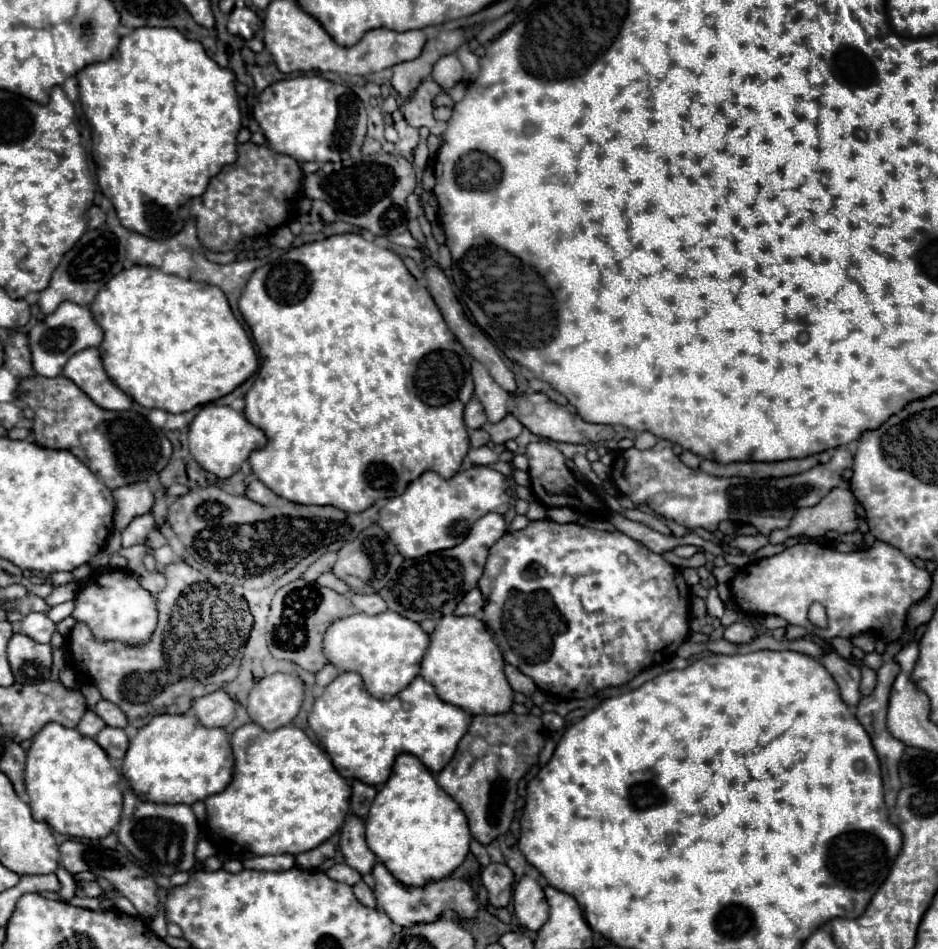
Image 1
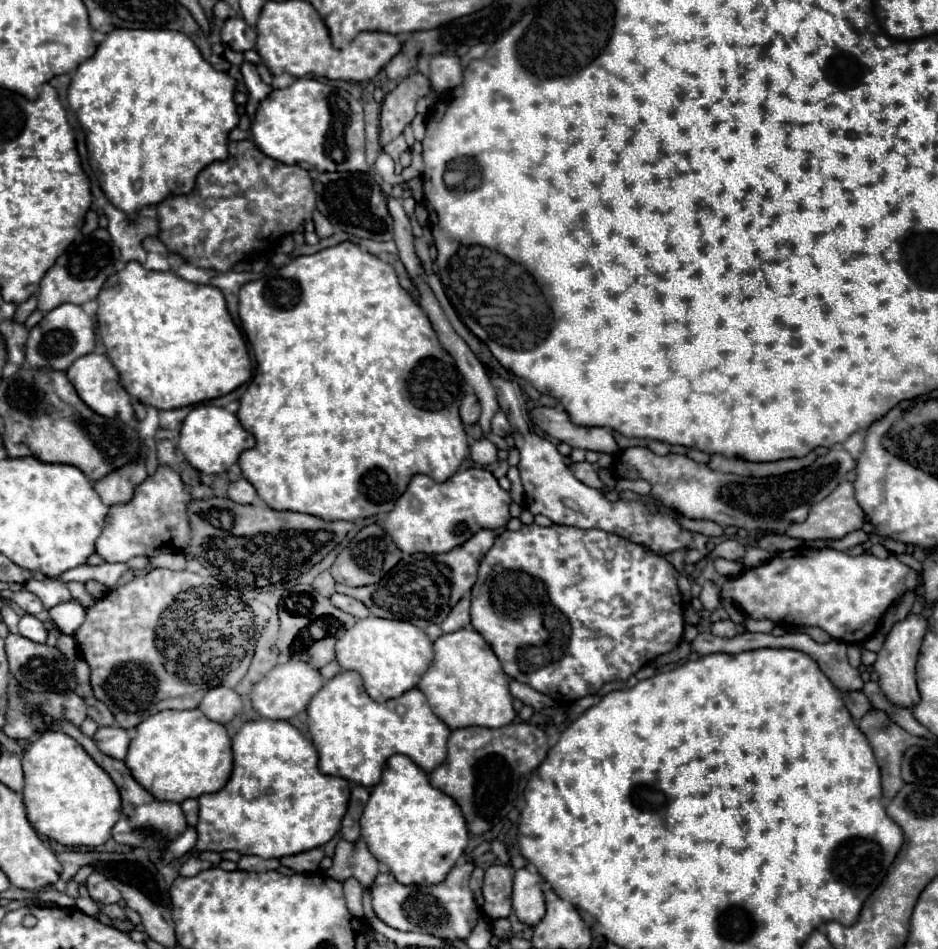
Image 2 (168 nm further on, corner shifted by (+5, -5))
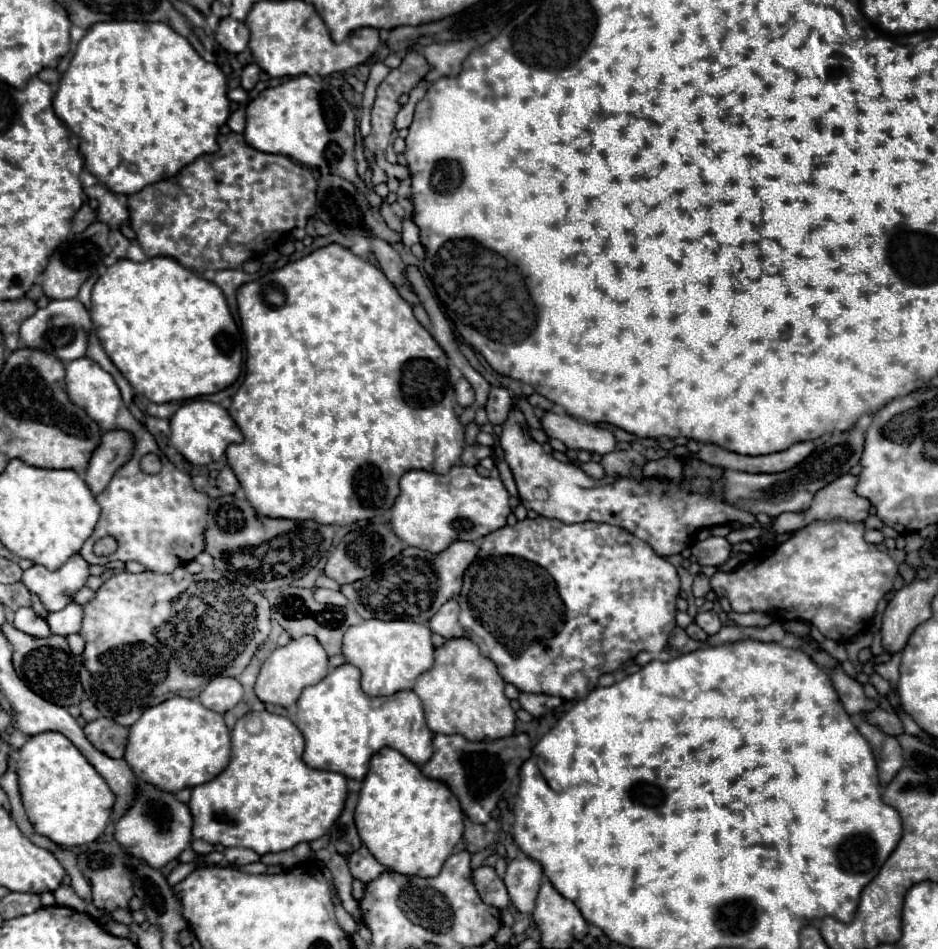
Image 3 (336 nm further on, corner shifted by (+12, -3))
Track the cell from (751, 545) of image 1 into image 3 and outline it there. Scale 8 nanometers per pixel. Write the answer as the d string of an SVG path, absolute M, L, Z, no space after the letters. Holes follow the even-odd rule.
M709 537L705 541L697 541L691 547L691 553L697 557L697 563L701 567L705 567L705 565L717 567L717 565L723 565L729 559L731 545L723 537Z

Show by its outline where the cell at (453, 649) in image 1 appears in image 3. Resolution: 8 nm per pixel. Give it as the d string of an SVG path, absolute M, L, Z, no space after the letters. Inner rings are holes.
M451 639L445 643L445 647L435 651L435 667L423 675L417 677L417 683L413 691L423 701L427 727L433 733L459 733L465 735L465 739L503 739L515 733L515 711L511 709L509 699L503 693L505 681L499 677L497 667L491 659L483 657L479 653L479 647L469 639Z

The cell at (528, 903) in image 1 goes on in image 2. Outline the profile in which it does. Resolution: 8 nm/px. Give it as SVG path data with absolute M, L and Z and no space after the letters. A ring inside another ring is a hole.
M530 867L518 869L514 875L514 893L512 907L518 915L518 921L534 927L544 917L544 895L540 889L542 877L536 871L528 871Z

